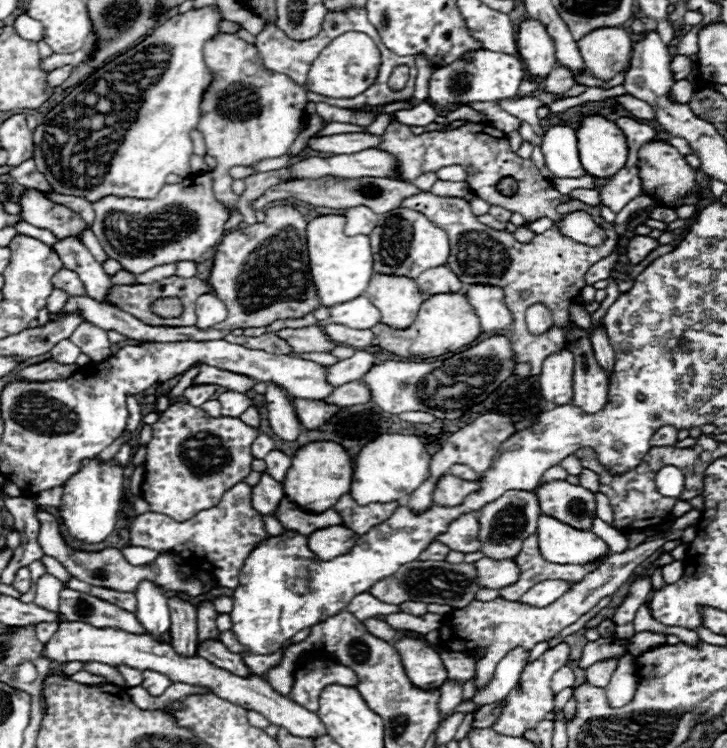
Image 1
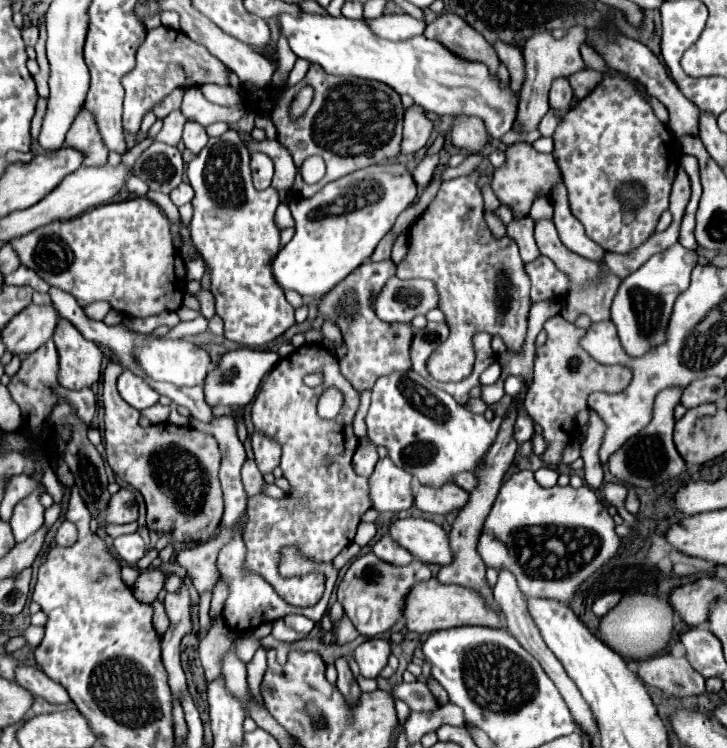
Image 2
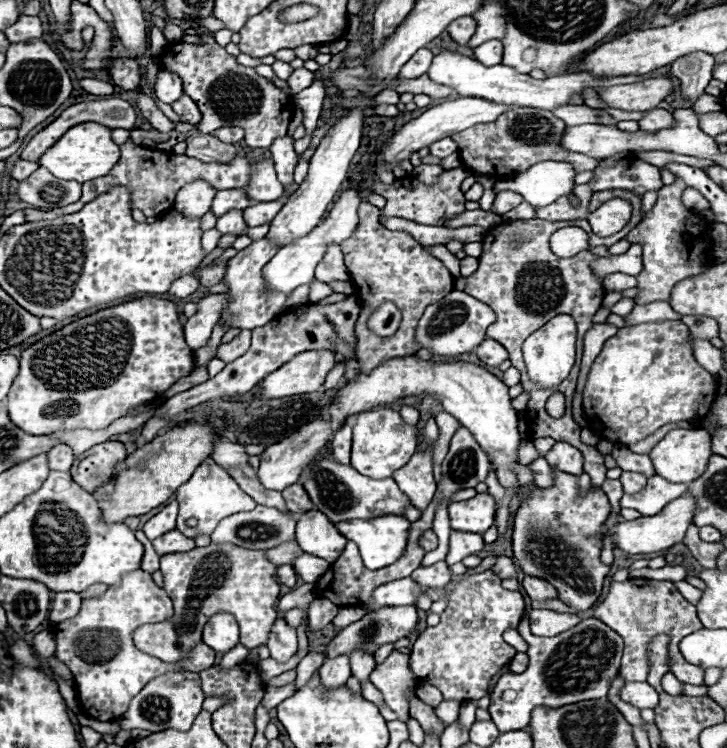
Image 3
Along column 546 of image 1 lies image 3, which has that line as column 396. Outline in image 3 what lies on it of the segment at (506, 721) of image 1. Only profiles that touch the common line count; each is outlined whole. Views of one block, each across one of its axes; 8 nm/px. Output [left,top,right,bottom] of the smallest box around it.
[370,652,418,720]

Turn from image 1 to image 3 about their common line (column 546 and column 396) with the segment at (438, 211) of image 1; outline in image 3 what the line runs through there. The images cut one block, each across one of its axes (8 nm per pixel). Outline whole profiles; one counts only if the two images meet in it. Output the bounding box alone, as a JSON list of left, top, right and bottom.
[340,202,454,372]

